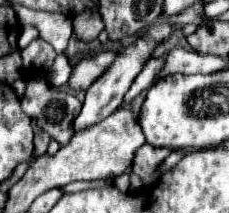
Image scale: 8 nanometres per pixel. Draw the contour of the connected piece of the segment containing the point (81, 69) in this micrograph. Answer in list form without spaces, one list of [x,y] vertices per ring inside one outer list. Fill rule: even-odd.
[[[100,51],[96,55],[84,57],[80,59],[74,67],[72,67],[72,75],[70,75],[70,89],[74,91],[82,91],[88,89],[92,85],[92,81],[104,73],[104,69],[108,69],[108,65],[114,61],[114,53],[112,51]]]

